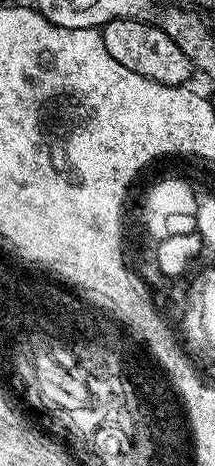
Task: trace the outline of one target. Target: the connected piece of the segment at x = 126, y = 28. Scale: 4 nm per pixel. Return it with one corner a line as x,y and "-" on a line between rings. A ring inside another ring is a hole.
114,20
104,24
102,29
105,50
116,62
121,62
121,66
133,70
133,74
141,74
158,84
165,86
183,86
193,73
191,59
165,34
165,30
155,22
145,20

